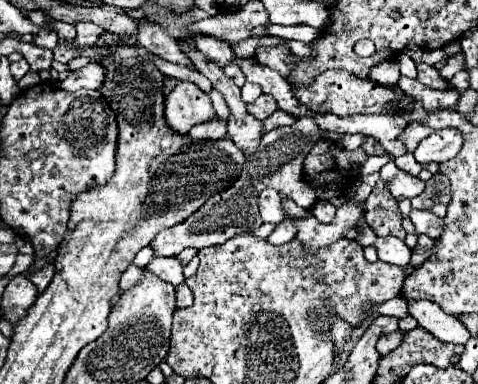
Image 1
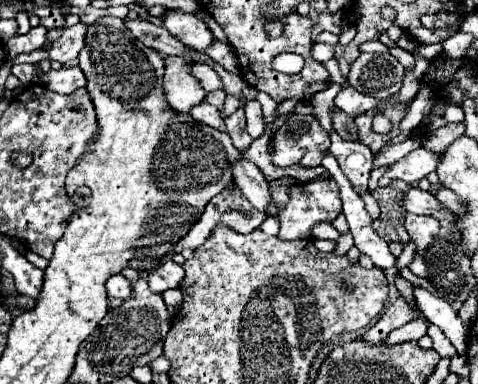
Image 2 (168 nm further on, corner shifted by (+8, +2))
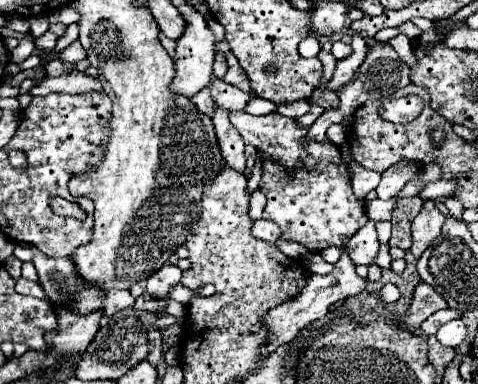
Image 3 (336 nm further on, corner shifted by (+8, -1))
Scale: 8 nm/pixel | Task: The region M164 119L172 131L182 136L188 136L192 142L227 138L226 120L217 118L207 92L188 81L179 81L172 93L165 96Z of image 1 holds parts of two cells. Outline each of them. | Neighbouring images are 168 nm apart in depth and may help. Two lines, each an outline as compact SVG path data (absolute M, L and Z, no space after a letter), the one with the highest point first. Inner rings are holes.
M179 81L172 93L165 96L164 119L168 127L172 128L172 131L179 133L179 135L187 136L192 127L217 119L217 115L207 92L202 91L197 85L188 81Z
M217 118L209 120L207 123L201 123L201 125L195 125L187 136L192 142L225 139L227 138L226 120Z

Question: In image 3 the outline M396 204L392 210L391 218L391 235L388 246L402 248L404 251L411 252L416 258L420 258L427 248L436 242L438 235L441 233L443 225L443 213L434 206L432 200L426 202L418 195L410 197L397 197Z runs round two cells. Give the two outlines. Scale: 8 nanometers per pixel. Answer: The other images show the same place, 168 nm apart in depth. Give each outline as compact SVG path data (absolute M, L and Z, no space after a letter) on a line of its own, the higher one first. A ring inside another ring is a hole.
M418 195L397 197L396 199L396 204L389 219L391 223L391 235L388 246L409 251L412 244L412 220L420 213L425 201Z
M426 200L420 213L414 217L411 224L412 244L409 252L420 258L427 248L436 242L443 225L443 213L434 206L432 200Z

